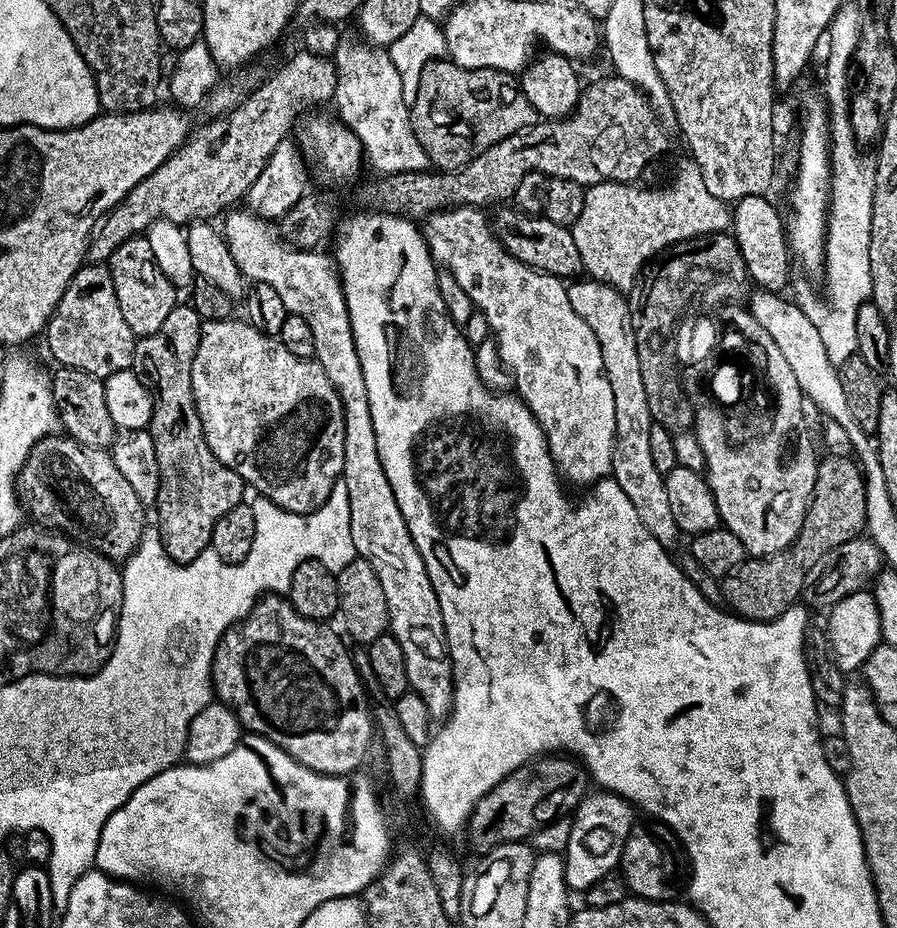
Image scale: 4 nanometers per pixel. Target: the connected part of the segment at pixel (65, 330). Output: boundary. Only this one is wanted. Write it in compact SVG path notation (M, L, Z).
M85 263L74 274L48 319L47 336L48 348L57 365L84 371L102 381L118 371L131 369L138 337L126 326L126 318L122 318L118 294L114 294L114 278L107 263Z

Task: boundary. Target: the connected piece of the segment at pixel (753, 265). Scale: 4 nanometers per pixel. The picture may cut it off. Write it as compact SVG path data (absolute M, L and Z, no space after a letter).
M767 195L751 196L735 201L731 205L732 222L730 232L735 237L738 250L745 260L745 270L749 279L761 289L783 293L788 279L792 276L794 257L789 249L789 233L786 231L786 220L768 201Z

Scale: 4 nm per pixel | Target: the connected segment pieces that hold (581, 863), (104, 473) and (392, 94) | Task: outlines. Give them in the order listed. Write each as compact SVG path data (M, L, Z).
M596 790L591 794L585 795L579 806L575 808L572 816L572 829L569 832L568 847L564 849L562 855L564 858L564 877L568 883L569 889L587 890L596 885L608 873L615 873L620 863L620 855L624 849L624 843L628 836L633 835L632 812L634 808L627 800L621 796L614 796L611 792Z
M67 434L42 437L33 445L16 477L15 490L27 515L32 515L39 527L61 533L67 539L93 548L95 552L117 562L123 562L132 555L146 531L146 506L126 483L126 478L122 478L118 466L114 466L111 451L80 445Z
M341 37L332 55L336 64L336 88L332 102L338 108L339 121L347 125L359 138L367 165L369 162L379 175L404 171L427 171L430 161L426 152L422 150L417 135L414 134L411 107L403 93L402 76L394 65L391 53L384 48L369 48L365 41L354 38Z

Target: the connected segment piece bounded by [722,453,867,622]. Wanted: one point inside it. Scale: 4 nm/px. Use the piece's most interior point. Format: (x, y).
(762, 588)

